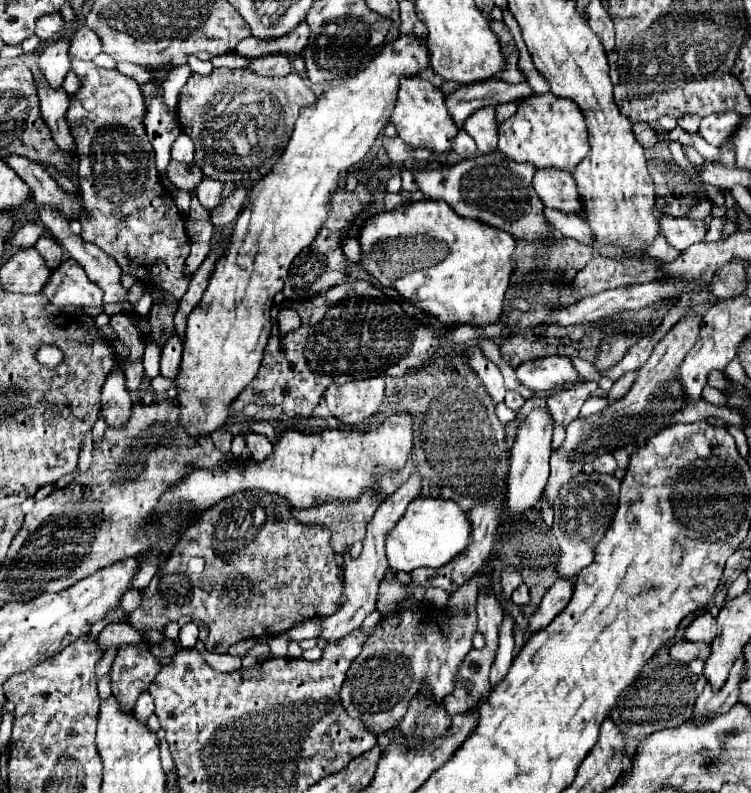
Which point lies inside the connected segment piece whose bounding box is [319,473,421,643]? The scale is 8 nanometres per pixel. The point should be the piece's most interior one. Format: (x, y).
(362, 575)

